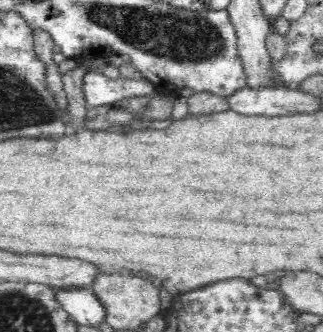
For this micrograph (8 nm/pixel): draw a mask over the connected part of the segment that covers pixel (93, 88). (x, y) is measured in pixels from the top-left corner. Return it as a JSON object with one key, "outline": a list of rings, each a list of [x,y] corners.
{"outline":[[[99,70],[87,72],[83,80],[84,96],[89,108],[101,108],[127,98],[152,95],[154,85],[146,79],[138,81],[120,75],[118,79],[106,78]]]}

